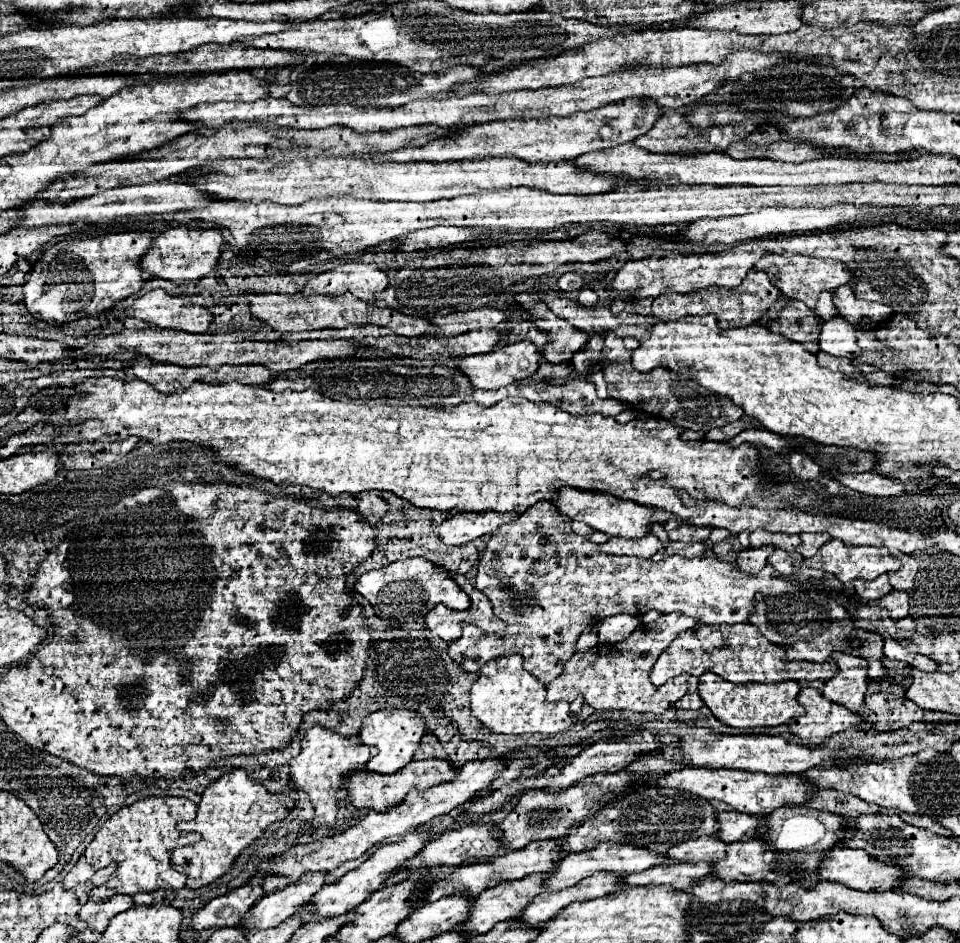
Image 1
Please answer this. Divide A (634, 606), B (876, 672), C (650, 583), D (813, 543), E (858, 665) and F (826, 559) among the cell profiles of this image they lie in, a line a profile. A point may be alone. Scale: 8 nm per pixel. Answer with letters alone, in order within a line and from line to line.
A C
B
D
E
F

